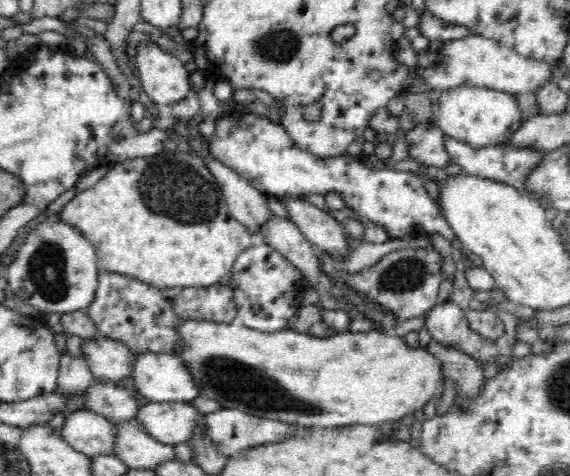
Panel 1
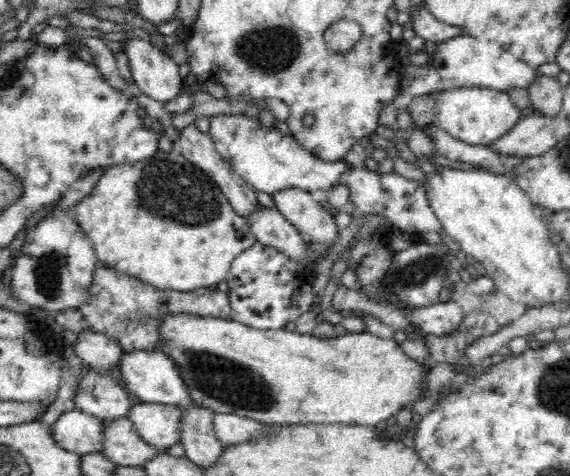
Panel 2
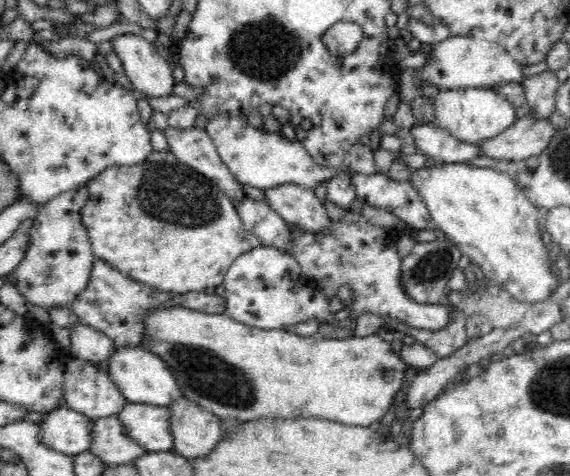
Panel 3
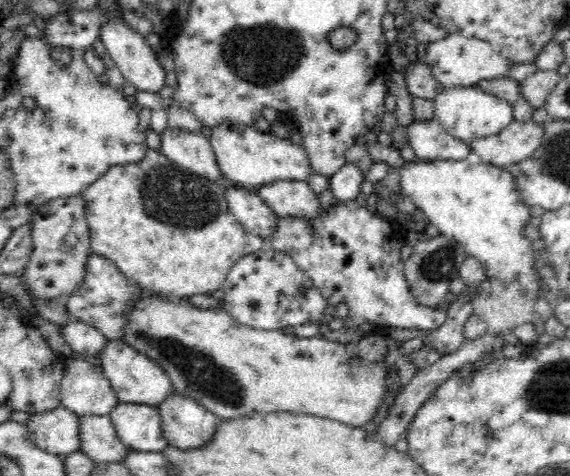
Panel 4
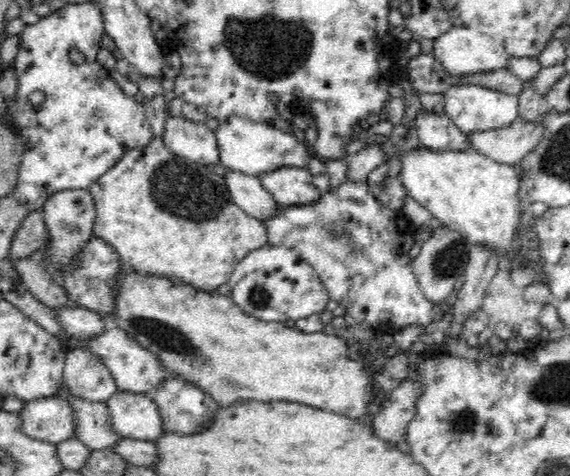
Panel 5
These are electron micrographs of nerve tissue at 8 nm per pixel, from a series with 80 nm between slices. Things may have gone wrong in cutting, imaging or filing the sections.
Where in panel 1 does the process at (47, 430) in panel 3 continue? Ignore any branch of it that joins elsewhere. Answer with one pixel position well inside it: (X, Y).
(94, 436)

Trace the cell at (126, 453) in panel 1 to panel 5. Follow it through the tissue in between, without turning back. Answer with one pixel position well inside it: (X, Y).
(93, 426)

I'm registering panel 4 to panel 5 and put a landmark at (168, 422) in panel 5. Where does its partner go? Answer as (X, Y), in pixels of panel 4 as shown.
(164, 432)

